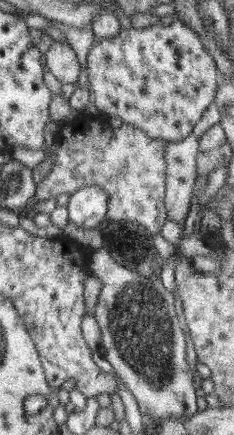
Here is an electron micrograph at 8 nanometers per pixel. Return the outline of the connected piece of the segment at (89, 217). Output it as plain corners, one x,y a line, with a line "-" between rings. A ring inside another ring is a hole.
83,187
70,196
68,219
89,232
107,219
109,197
101,187

